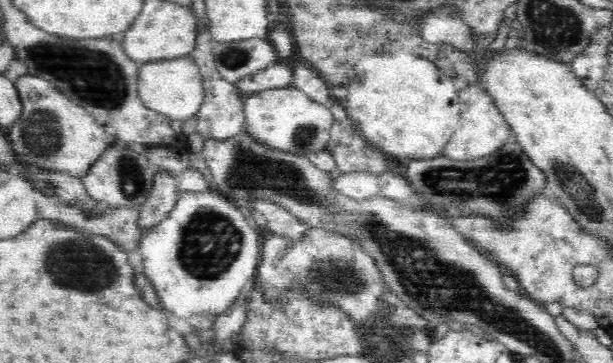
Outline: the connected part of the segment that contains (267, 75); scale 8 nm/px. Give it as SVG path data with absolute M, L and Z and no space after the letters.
M279 62L271 67L267 67L266 70L238 79L233 84L242 96L251 92L287 87L292 85L292 70L289 71L285 65L281 65Z

